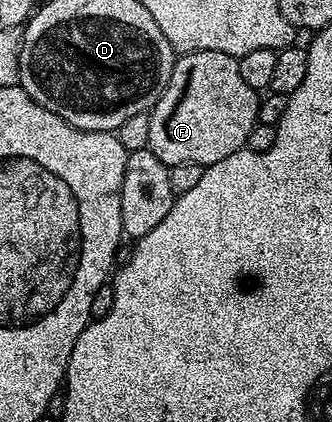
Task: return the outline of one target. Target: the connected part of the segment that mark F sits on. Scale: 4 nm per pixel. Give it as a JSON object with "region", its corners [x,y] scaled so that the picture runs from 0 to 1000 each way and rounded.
{"region":[[[578,118],[551,123],[527,140],[527,159],[509,180],[509,199],[449,263],[449,332],[443,353],[467,363],[506,398],[533,389],[639,393],[678,370],[735,353],[750,313],[780,284],[783,225],[726,182],[720,140],[678,123]]]}

